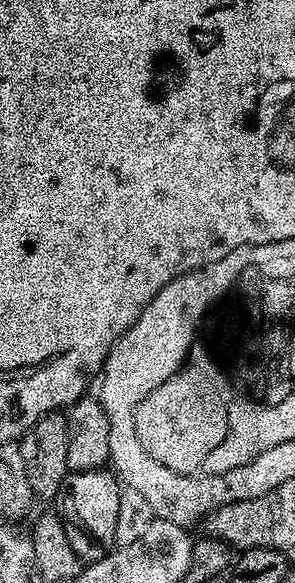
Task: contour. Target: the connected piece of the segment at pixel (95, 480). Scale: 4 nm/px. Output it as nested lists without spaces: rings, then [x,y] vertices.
[[[110,470],[73,471],[61,485],[53,500],[54,510],[63,522],[65,534],[73,552],[83,561],[104,559],[107,552],[116,546],[117,501],[121,484]]]

